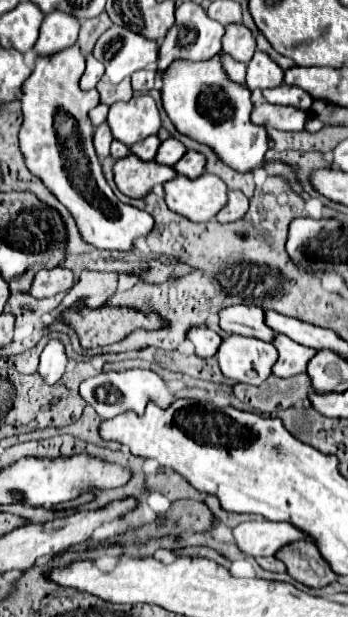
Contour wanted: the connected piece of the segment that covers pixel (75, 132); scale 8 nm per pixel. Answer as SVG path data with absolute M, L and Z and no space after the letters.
M77 43L71 45L71 49L53 53L51 57L37 57L35 69L21 89L25 123L19 133L19 143L29 171L37 175L47 185L47 189L73 213L81 237L87 243L97 249L129 251L135 239L147 237L151 233L153 217L147 211L121 203L101 171L101 163L93 147L93 125L87 117L89 109L99 105L99 93L93 87L101 77L103 63L99 63L93 53L83 57Z

